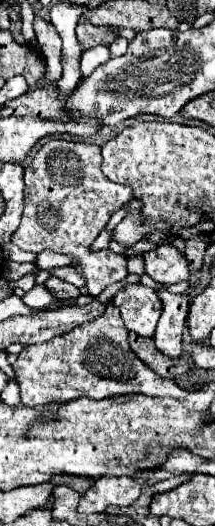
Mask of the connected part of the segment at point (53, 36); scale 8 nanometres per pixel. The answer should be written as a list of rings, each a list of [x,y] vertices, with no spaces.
[[[35,17],[33,29],[37,33],[37,45],[43,49],[43,55],[47,59],[47,71],[45,71],[45,77],[39,79],[35,85],[29,85],[27,91],[35,91],[35,89],[41,87],[41,83],[47,83],[47,81],[59,81],[61,75],[63,75],[61,37],[57,35],[55,27],[51,25],[51,21],[47,21],[43,17]]]

